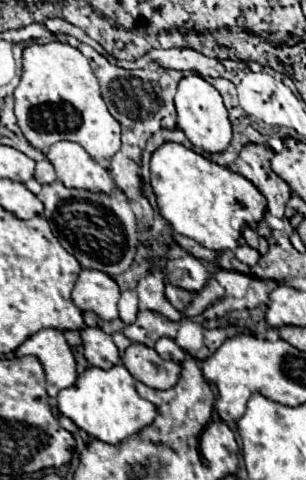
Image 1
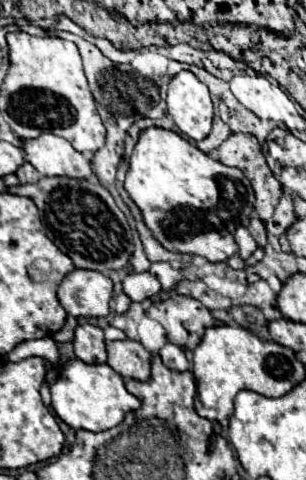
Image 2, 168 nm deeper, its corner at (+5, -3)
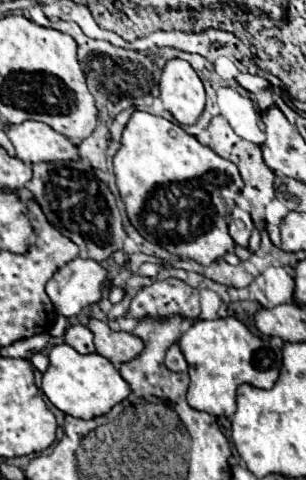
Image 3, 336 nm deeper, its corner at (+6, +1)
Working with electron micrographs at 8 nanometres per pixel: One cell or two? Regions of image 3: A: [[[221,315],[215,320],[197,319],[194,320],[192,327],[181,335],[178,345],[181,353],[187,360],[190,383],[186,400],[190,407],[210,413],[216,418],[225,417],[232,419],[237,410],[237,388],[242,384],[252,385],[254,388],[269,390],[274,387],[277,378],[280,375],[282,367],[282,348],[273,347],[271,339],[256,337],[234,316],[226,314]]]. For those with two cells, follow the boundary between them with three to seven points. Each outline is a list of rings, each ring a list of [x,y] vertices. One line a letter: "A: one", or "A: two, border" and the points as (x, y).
A: one

